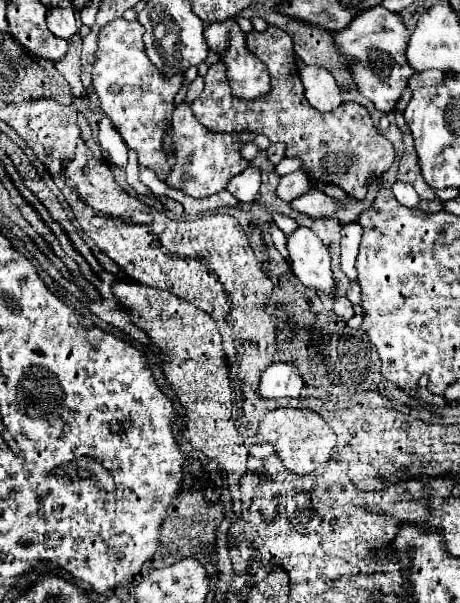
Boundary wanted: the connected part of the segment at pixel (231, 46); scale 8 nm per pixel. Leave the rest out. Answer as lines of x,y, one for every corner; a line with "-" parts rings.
225,20
225,22
219,22
219,24
209,24
205,28
205,40
207,40
209,48
213,52
217,52
225,60
227,70
229,70
229,84
231,84
231,90
233,90
235,96
245,98
245,100
255,100
255,98
259,98
259,96
269,92
267,68
265,68
263,62
253,58
253,54
247,50
245,34
241,32
241,28
237,26
235,20

